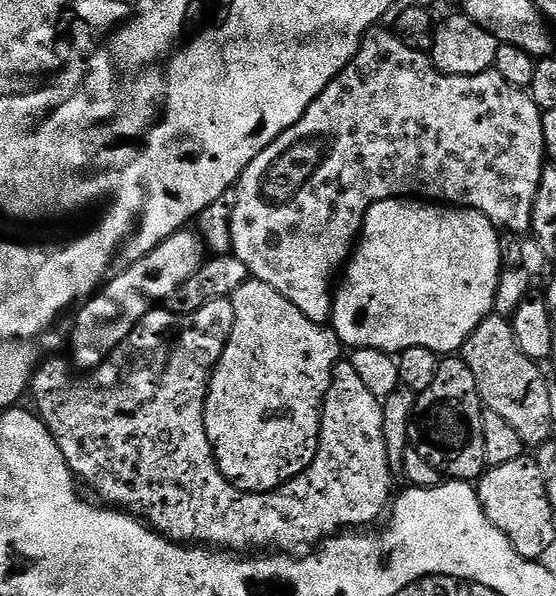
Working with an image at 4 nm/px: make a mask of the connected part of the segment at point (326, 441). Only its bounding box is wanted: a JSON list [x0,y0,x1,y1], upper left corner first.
[31,298,395,553]

